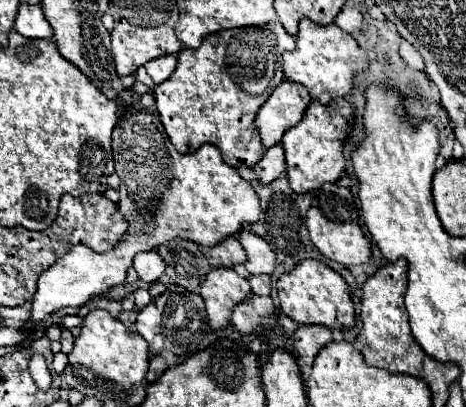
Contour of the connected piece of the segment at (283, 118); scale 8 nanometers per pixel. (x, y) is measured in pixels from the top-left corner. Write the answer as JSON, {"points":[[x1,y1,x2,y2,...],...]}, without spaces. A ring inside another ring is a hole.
{"points":[[284,79,258,109,256,129,260,133,262,145,272,147,280,143,284,131,288,131,302,119,310,101,312,97,306,87]]}

